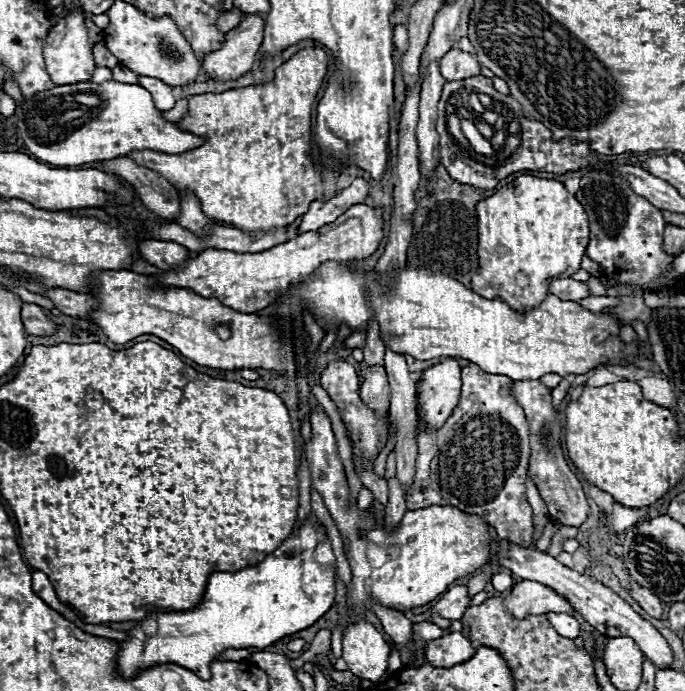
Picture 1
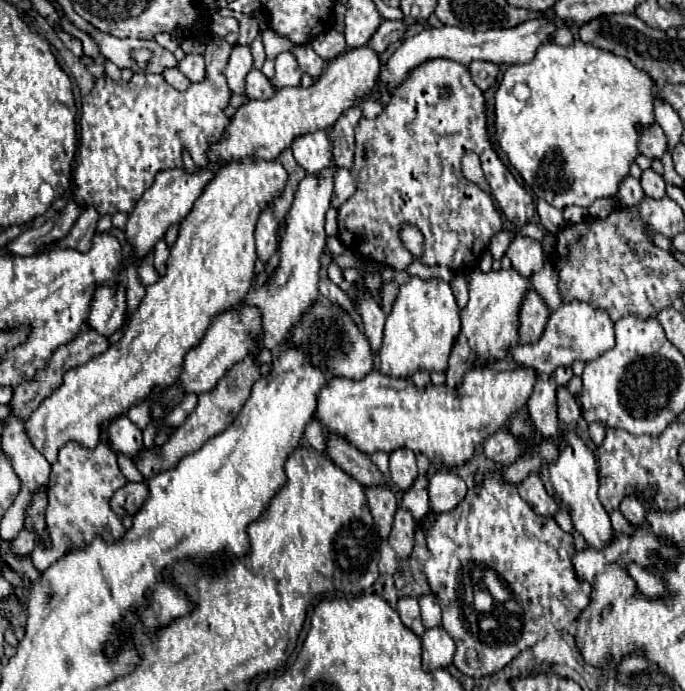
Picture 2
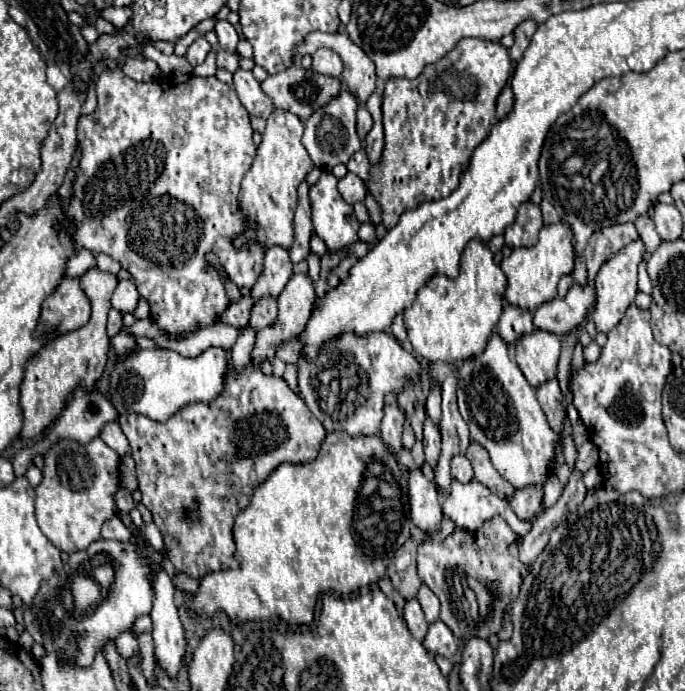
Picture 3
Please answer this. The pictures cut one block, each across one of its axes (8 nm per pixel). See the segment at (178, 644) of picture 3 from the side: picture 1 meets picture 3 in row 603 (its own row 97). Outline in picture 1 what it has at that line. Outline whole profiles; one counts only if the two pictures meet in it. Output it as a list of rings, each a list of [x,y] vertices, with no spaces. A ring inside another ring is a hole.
[[[138,76],[138,84],[140,84],[142,88],[148,88],[148,92],[152,94],[152,98],[156,100],[156,106],[158,106],[162,112],[166,112],[166,110],[170,110],[170,108],[174,106],[176,98],[174,98],[174,94],[172,94],[172,88],[170,88],[168,84],[164,84],[162,80],[152,80],[152,78],[148,78],[148,76]]]

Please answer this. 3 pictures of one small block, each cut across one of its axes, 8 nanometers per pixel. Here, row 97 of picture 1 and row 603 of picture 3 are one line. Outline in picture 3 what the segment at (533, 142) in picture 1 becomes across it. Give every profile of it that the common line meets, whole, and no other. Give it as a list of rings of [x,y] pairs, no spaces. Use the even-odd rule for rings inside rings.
[[[492,518],[476,532],[458,529],[440,544],[422,542],[418,546],[418,576],[440,598],[440,620],[448,624],[460,642],[470,636],[488,638],[492,632],[500,630],[502,610],[516,600],[522,574],[526,572],[526,566],[518,562],[518,542],[520,536],[514,534],[504,520]],[[468,578],[478,580],[492,594],[490,614],[486,618],[478,620],[470,616],[470,602],[466,598]]]

